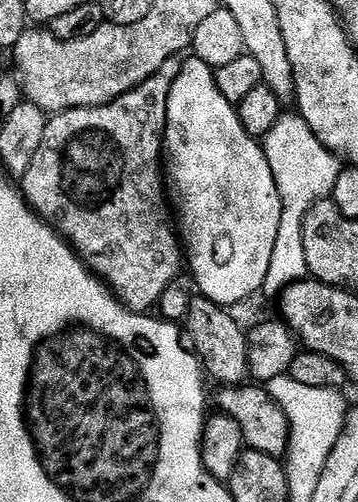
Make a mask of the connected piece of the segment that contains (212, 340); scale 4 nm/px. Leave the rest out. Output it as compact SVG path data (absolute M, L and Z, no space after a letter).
M195 295L183 322L184 332L191 342L201 367L210 378L218 382L218 386L242 384L249 377L249 360L247 359L246 330L232 317L230 310L223 305L217 305L211 299Z

